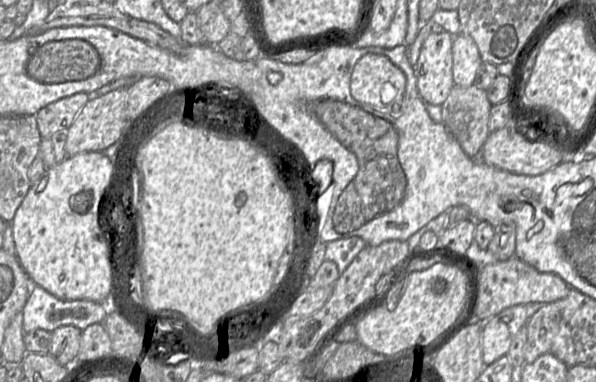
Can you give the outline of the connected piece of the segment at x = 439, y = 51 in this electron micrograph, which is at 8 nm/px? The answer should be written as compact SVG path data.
M443 31L431 33L422 44L413 69L418 93L426 104L441 106L454 86L453 40L450 33Z

